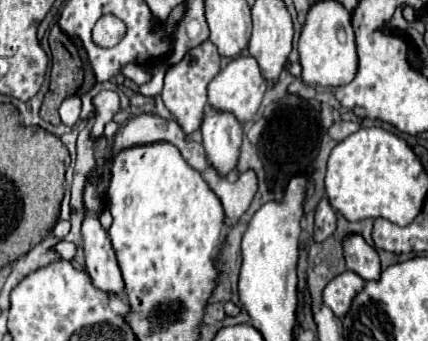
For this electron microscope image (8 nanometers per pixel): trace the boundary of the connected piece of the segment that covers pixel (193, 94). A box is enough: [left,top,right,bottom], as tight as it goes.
[161,41,221,135]

